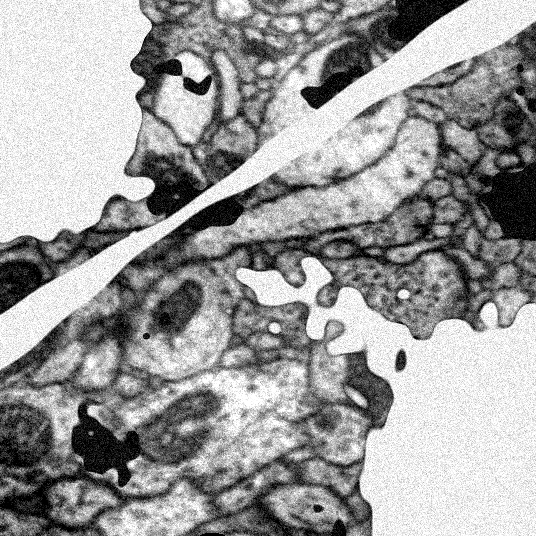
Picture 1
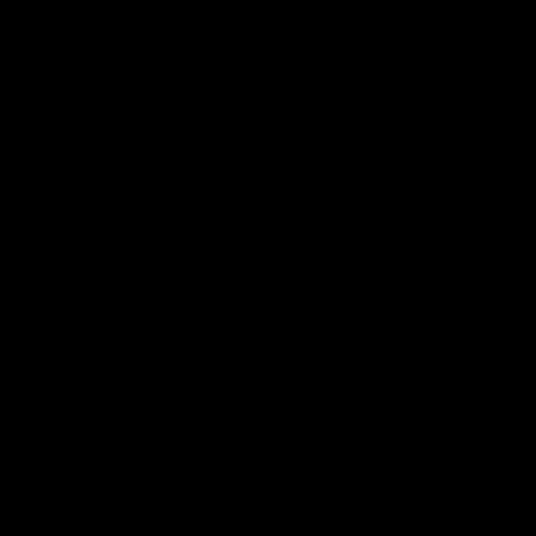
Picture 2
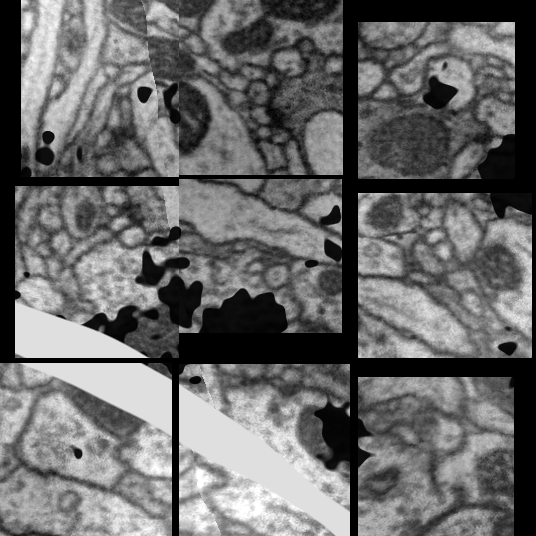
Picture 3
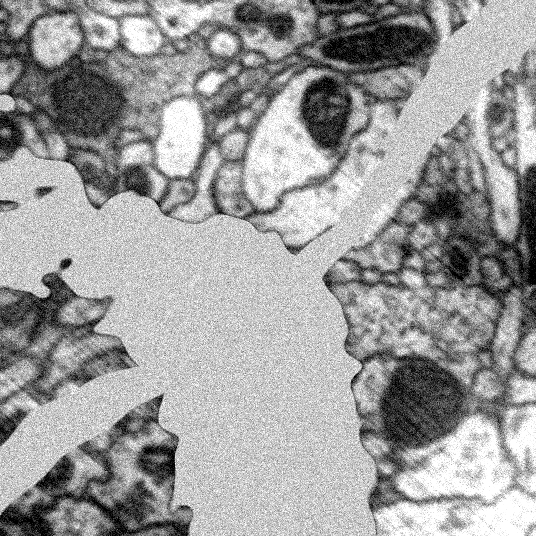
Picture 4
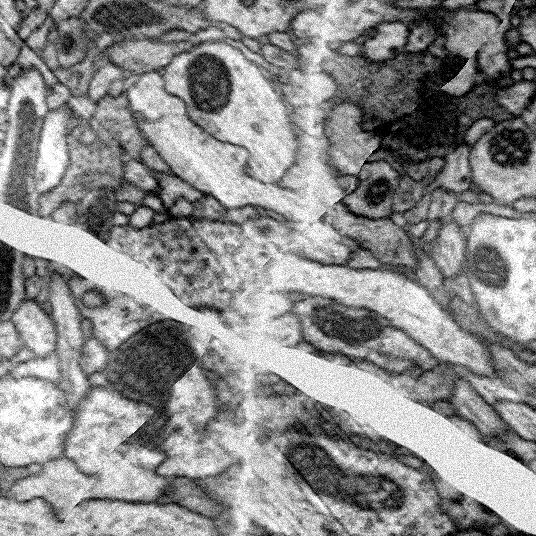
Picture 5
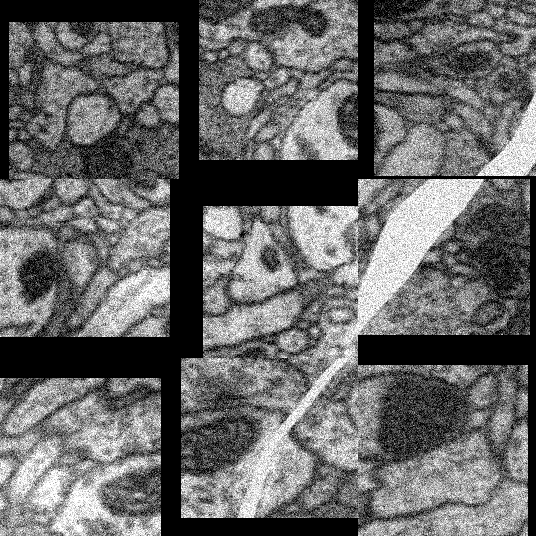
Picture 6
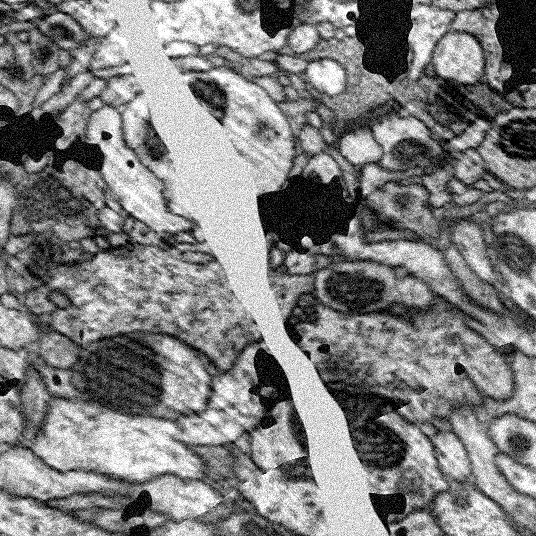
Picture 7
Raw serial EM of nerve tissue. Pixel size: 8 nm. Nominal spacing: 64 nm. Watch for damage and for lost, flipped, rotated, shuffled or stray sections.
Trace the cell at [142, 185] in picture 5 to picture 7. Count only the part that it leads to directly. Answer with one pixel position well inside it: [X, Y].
[112, 222]

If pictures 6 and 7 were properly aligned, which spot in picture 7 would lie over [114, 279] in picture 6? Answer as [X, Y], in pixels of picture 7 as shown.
[438, 250]

